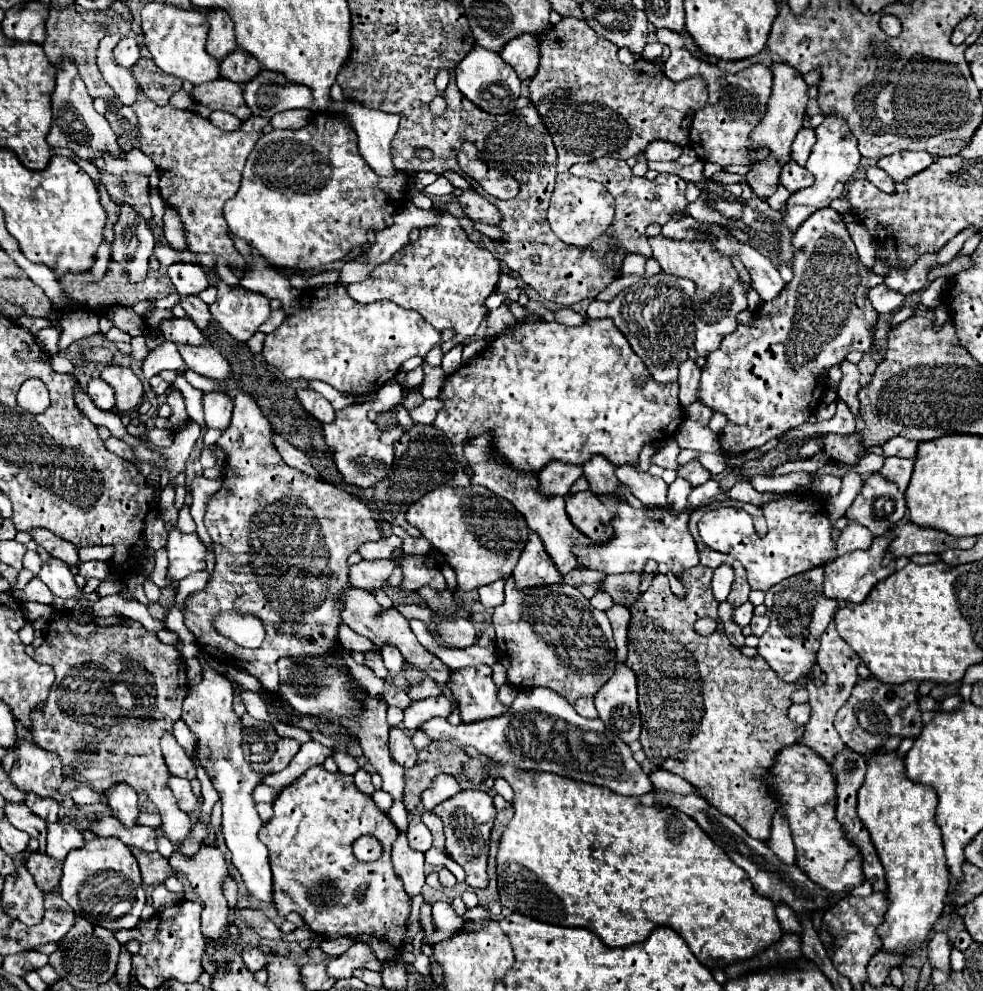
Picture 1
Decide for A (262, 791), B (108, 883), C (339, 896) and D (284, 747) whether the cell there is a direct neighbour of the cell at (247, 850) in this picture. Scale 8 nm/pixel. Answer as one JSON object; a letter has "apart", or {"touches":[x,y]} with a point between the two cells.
{"A":{"touches":[252,792]},"B":"apart","C":{"touches":[268,858]},"D":{"touches":[260,769]}}

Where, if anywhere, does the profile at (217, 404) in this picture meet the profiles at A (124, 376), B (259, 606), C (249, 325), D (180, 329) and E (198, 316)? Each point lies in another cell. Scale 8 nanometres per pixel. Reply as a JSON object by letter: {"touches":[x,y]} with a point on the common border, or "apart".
{"A":"apart","B":{"touches":[233,408]},"C":"apart","D":"apart","E":"apart"}

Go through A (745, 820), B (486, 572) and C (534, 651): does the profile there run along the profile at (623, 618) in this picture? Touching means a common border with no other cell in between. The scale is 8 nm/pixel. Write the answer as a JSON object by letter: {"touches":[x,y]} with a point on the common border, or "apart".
{"A":{"touches":[627,634]},"B":"apart","C":{"touches":[612,636]}}

